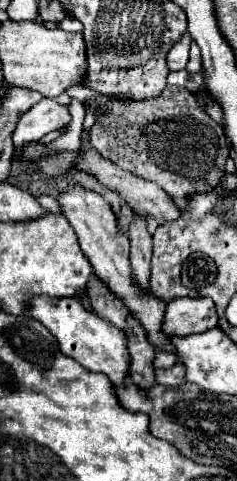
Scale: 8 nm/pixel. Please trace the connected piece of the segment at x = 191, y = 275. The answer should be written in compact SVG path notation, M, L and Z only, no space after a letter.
M198 257L188 259L182 265L182 283L188 289L202 289L206 285L212 285L210 281L216 277L216 265L210 257Z

